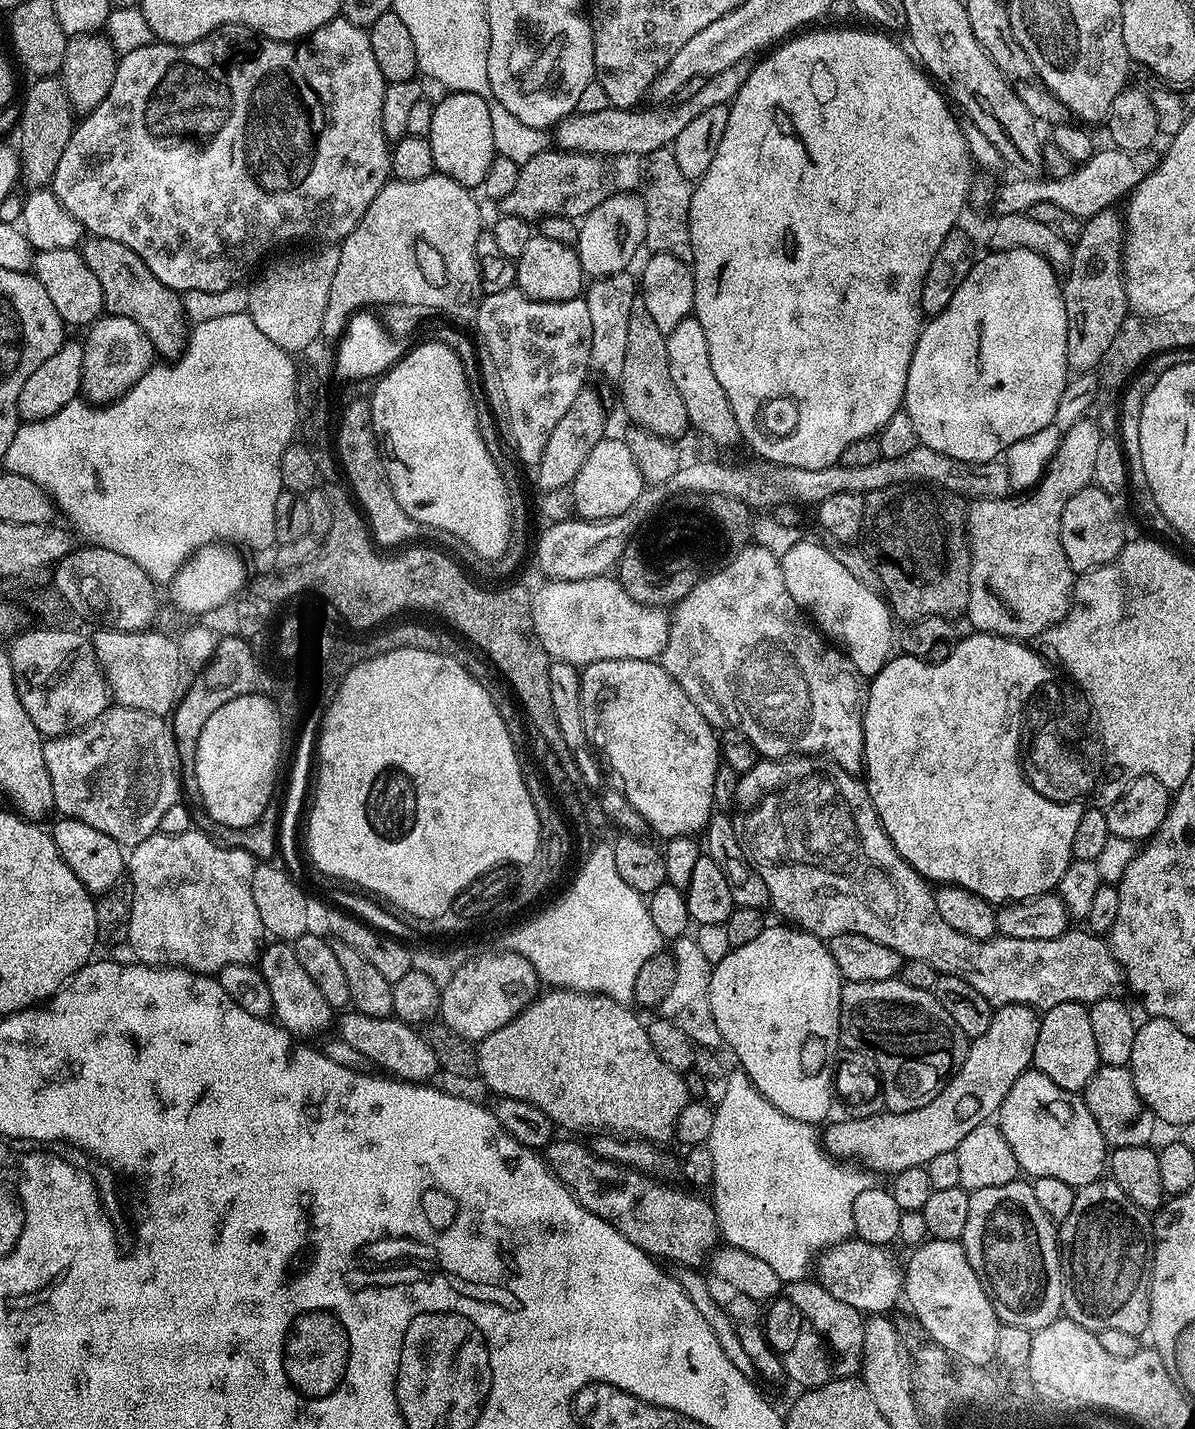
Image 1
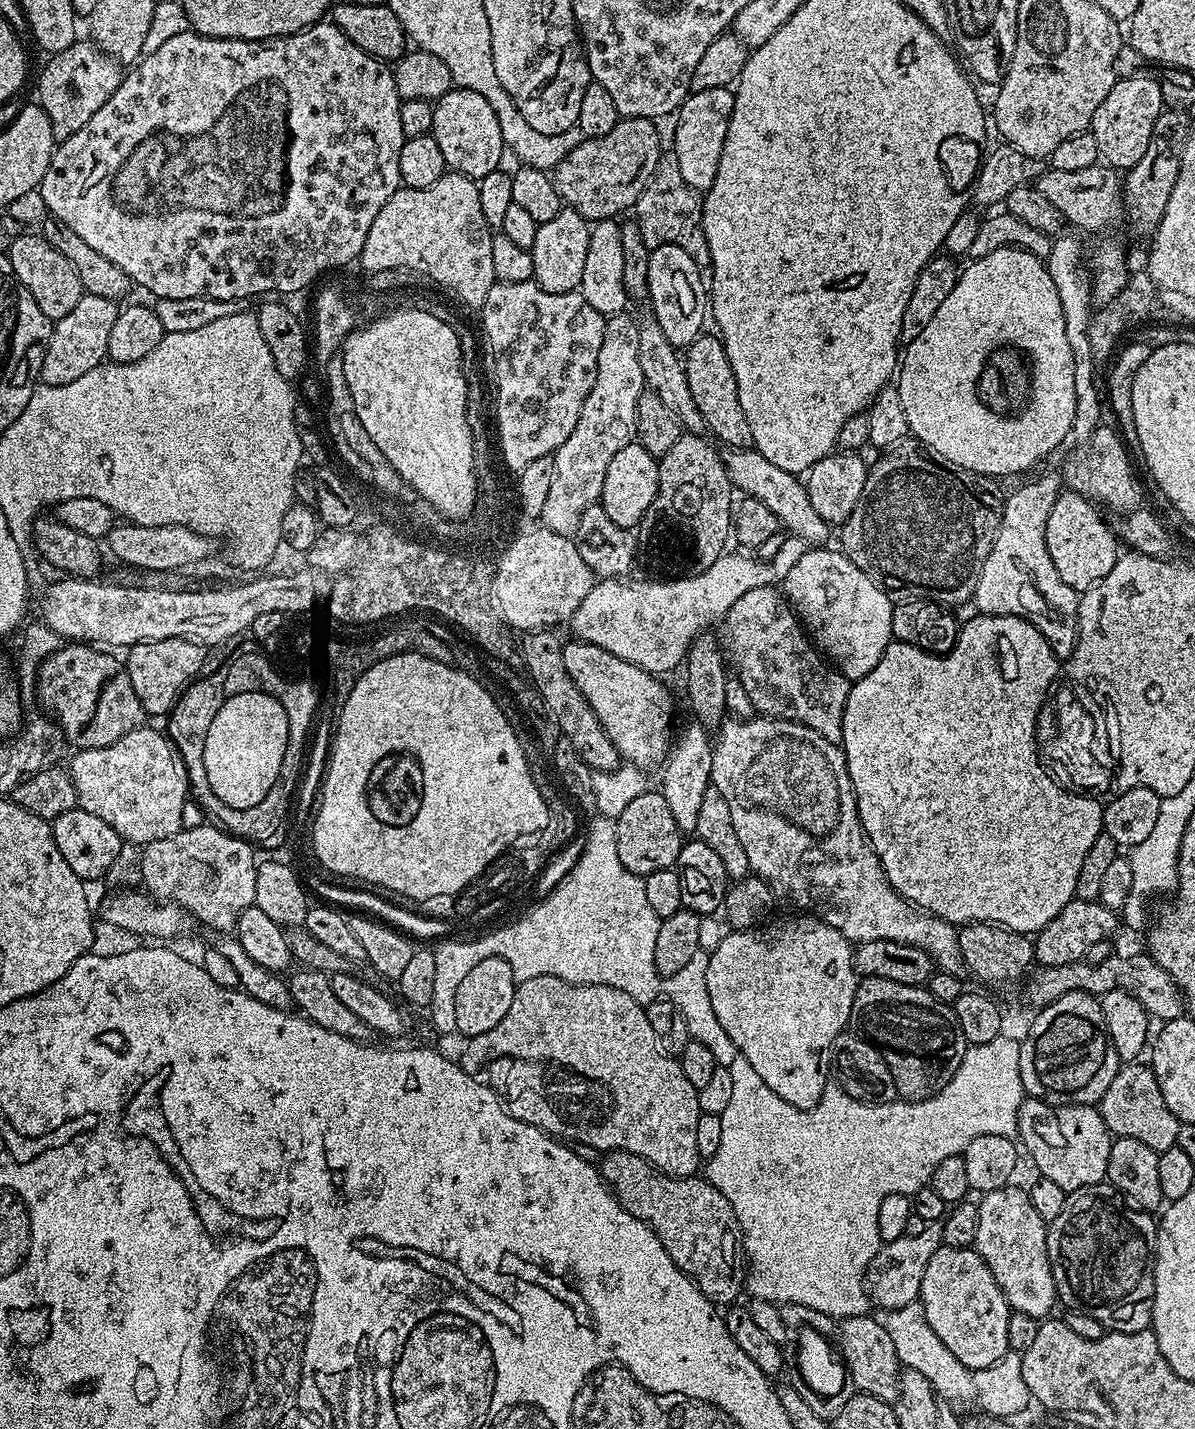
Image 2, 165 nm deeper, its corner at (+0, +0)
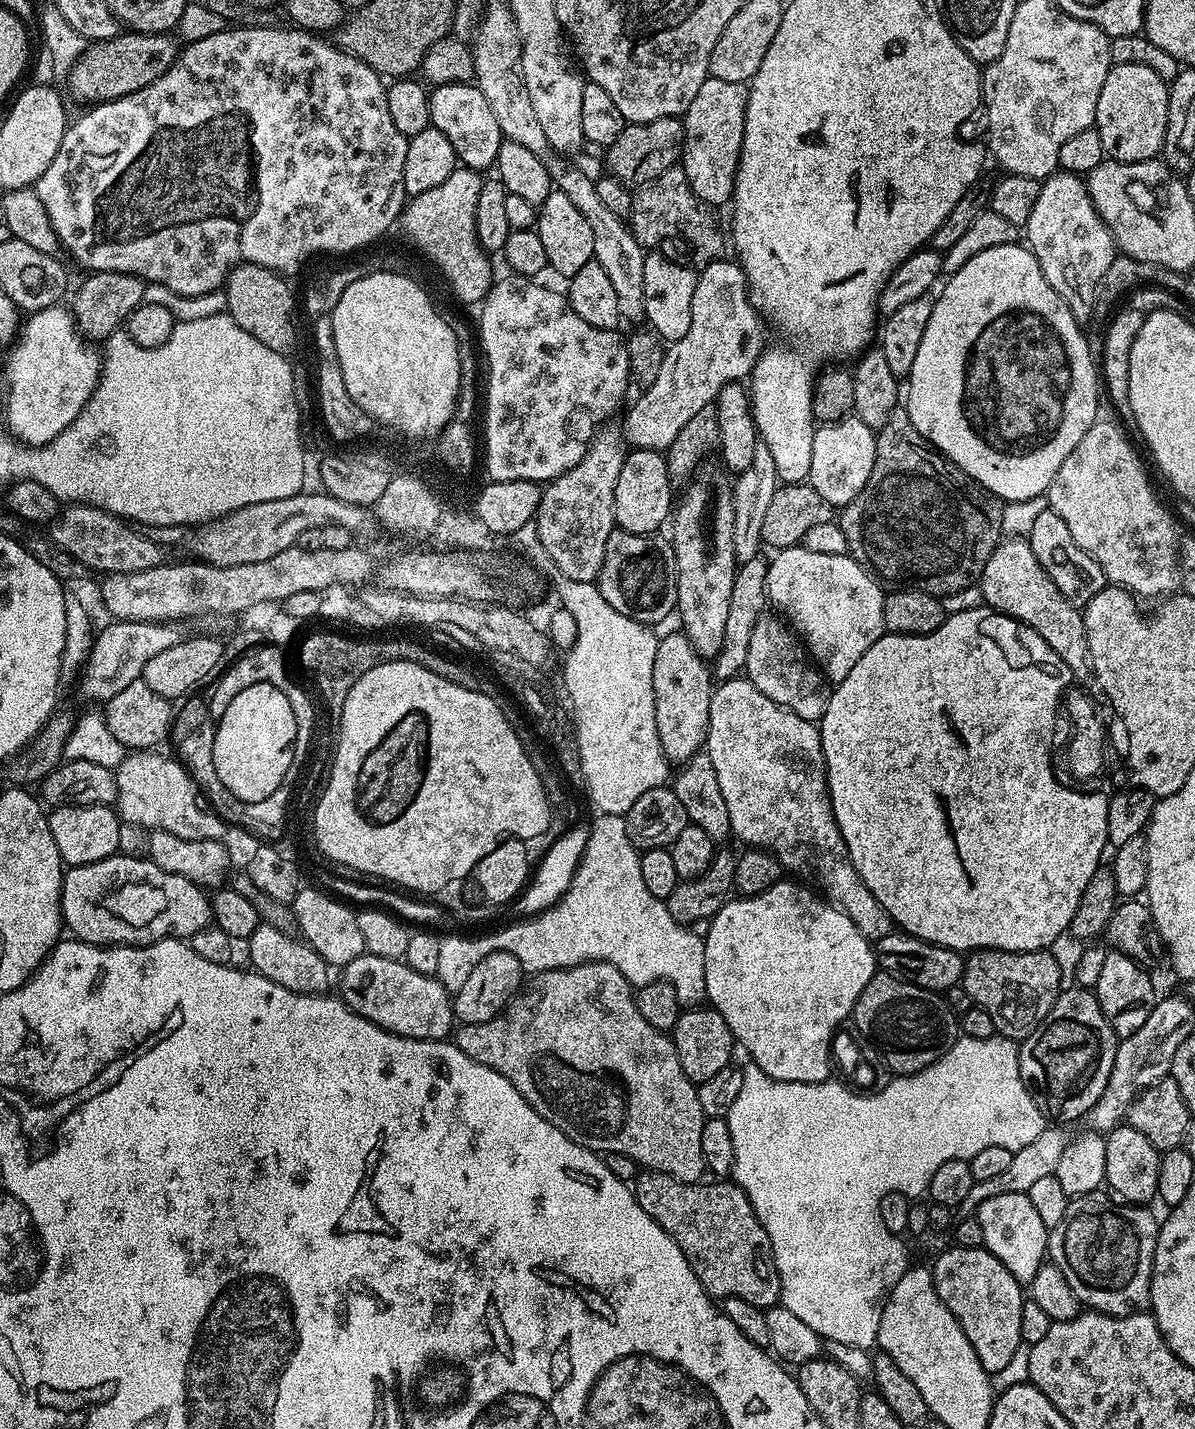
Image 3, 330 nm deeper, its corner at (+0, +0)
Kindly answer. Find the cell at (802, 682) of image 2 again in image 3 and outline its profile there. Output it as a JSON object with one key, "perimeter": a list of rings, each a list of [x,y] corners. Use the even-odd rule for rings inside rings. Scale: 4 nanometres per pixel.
{"perimeter":[[[762,615],[751,631],[750,648],[745,662],[746,678],[754,686],[758,686],[758,690],[762,690],[766,698],[778,702],[783,708],[789,708],[791,712],[798,714],[798,718],[819,721],[830,695],[824,673],[810,659],[805,645],[791,627],[783,619],[772,616]]]}

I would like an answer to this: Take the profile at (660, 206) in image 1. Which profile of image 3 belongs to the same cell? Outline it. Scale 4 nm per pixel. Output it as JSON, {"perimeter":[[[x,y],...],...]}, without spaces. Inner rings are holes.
{"perimeter":[[[673,166],[654,178],[648,184],[641,184],[635,189],[632,198],[630,227],[636,241],[645,246],[660,246],[663,240],[677,236],[680,240],[689,240],[696,251],[697,269],[710,266],[710,262],[725,255],[726,236],[720,233],[720,224],[716,221],[713,205],[702,202],[686,178],[683,167]]]}

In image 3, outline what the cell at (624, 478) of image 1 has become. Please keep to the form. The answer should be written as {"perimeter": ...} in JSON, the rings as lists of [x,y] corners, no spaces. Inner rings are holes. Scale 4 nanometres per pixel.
{"perimeter":[[[638,448],[629,451],[618,474],[618,486],[614,486],[614,514],[616,528],[630,534],[651,536],[669,523],[674,511],[674,483],[667,470],[664,452]]]}

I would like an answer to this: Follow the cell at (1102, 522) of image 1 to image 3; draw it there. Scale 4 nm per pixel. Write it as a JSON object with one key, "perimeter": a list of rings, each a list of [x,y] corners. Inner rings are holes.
{"perimeter":[[[1049,510],[1038,514],[1038,518],[1034,518],[1034,526],[1030,526],[1026,533],[1026,539],[1034,550],[1034,558],[1038,558],[1042,570],[1050,574],[1050,582],[1054,582],[1058,590],[1062,590],[1062,594],[1070,603],[1077,606],[1086,605],[1090,598],[1094,598],[1094,594],[1098,594],[1106,586],[1100,564],[1094,562],[1094,558],[1090,558],[1090,554],[1086,554],[1086,550],[1082,550],[1078,542],[1074,542],[1066,522],[1062,522],[1062,518],[1056,512]]]}

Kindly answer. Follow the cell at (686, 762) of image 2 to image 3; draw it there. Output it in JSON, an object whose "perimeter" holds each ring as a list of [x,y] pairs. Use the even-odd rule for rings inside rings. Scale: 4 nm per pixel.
{"perimeter":[[[675,631],[676,632],[670,633],[669,636],[661,635],[659,637],[656,653],[654,654],[654,674],[652,677],[654,678],[654,722],[658,726],[658,742],[664,751],[664,759],[671,762],[673,765],[680,766],[691,760],[697,752],[705,747],[708,738],[708,723],[710,722],[710,698],[714,691],[714,675],[709,661],[696,653],[694,646],[688,641],[688,637],[684,635],[683,631]]]}

